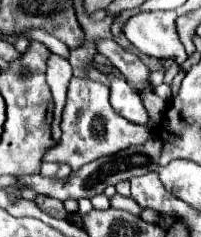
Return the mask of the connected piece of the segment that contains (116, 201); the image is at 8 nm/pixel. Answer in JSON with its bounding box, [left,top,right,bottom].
[110,193,142,215]

